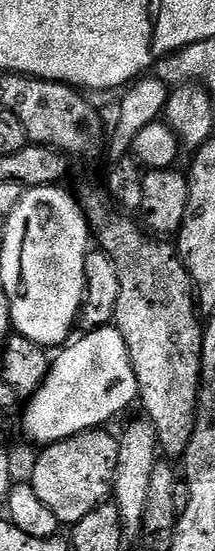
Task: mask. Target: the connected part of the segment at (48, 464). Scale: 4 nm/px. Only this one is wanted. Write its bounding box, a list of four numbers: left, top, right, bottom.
[31,428,120,524]

